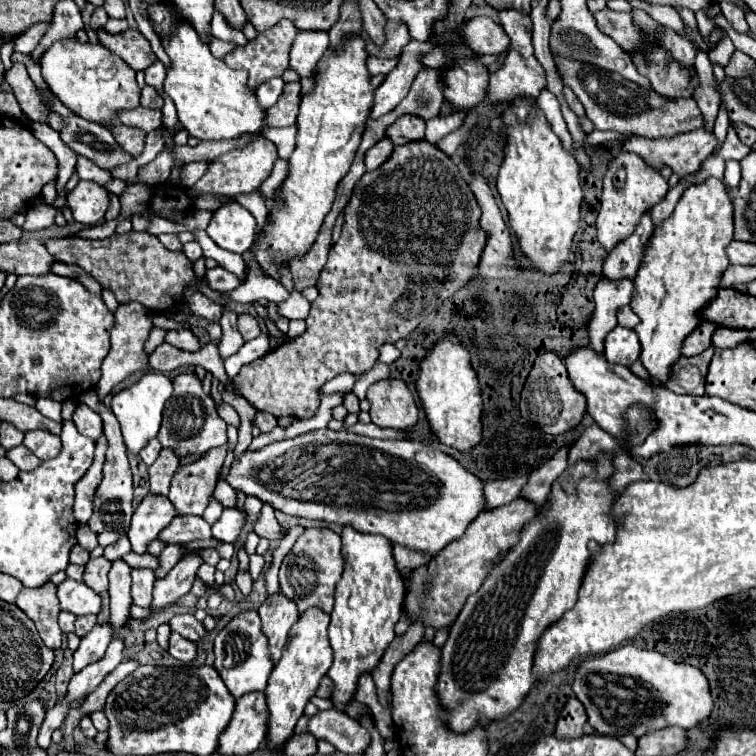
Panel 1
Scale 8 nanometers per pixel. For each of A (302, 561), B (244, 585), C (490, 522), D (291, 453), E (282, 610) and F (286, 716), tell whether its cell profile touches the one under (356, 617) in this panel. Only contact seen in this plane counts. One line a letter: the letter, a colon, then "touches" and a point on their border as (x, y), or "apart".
A: touches (341, 573)
B: apart
C: touches (404, 594)
D: touches (369, 533)
E: apart
F: touches (330, 643)

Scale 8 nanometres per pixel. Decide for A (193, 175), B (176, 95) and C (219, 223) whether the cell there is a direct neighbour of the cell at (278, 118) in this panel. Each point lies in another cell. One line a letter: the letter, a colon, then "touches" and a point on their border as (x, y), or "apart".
A: apart
B: touches (263, 118)
C: apart

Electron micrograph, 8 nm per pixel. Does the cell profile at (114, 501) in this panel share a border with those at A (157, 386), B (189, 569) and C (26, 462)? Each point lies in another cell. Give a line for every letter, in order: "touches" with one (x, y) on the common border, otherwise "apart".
A: touches (120, 429)
B: apart
C: apart

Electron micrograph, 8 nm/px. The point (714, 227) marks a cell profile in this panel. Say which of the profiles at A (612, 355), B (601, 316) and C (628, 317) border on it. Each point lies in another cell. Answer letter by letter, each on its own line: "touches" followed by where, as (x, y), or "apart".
A: touches (640, 342)
B: touches (635, 292)
C: touches (636, 315)

